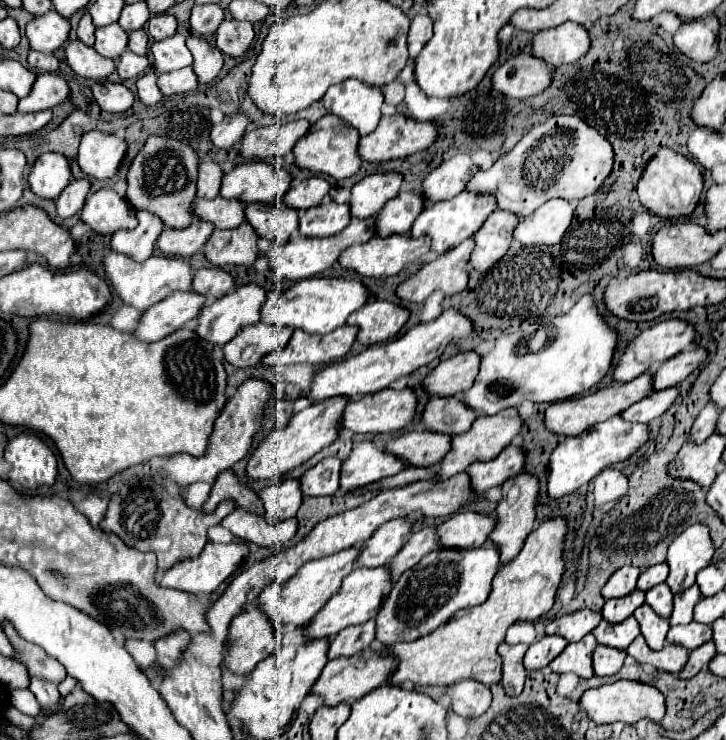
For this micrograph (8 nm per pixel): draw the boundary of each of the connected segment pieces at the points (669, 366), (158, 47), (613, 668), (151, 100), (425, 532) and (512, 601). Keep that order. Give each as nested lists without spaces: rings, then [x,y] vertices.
[[[693,344],[685,352],[681,352],[675,358],[663,362],[655,370],[655,380],[653,380],[655,390],[663,390],[663,388],[669,388],[669,386],[677,386],[691,372],[695,372],[697,368],[701,368],[701,364],[705,364],[707,356],[709,356],[707,348],[703,348],[699,344]]]
[[[179,32],[165,40],[153,42],[151,52],[155,56],[157,72],[173,72],[191,64],[191,52],[185,46],[185,36]]]
[[[597,646],[593,652],[593,670],[597,676],[613,676],[623,666],[627,652],[611,646]]]
[[[147,72],[137,80],[137,96],[143,104],[149,104],[149,106],[157,104],[163,98],[157,86],[157,72]]]
[[[427,526],[415,534],[411,534],[409,542],[401,548],[401,552],[395,556],[393,564],[391,564],[391,578],[393,582],[399,578],[401,572],[405,572],[407,568],[413,568],[427,552],[435,550],[439,542],[439,534],[435,526]]]
[[[565,516],[549,518],[527,536],[523,550],[509,564],[499,568],[493,580],[491,596],[483,604],[457,612],[447,624],[441,624],[435,632],[413,642],[383,646],[383,650],[389,656],[395,656],[399,662],[387,684],[411,680],[415,684],[451,686],[457,680],[477,680],[489,686],[501,680],[501,660],[497,660],[497,646],[505,640],[507,628],[523,620],[533,622],[549,612],[555,604],[555,596],[565,574],[563,544],[567,530],[569,522]]]

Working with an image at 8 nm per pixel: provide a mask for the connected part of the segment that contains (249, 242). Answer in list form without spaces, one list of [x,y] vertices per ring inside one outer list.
[[[241,224],[235,230],[215,230],[205,244],[205,256],[215,266],[251,266],[259,256],[259,234],[251,224]]]

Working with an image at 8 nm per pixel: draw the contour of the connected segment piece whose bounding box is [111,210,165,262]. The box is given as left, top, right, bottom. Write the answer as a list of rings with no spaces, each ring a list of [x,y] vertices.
[[[137,210],[137,228],[133,230],[119,230],[111,238],[111,248],[115,252],[127,254],[139,262],[147,260],[157,244],[157,238],[165,230],[165,224],[159,216],[149,210]]]

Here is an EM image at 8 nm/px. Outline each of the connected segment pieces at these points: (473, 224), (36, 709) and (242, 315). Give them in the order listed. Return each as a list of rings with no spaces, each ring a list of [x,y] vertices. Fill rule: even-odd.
[[[463,190],[451,200],[441,200],[431,206],[425,206],[425,210],[417,216],[417,220],[411,226],[411,236],[429,234],[433,240],[431,252],[443,254],[449,248],[455,248],[457,244],[461,244],[465,238],[471,238],[479,230],[479,226],[489,218],[489,214],[495,210],[497,210],[497,200],[493,194],[473,194]]]
[[[13,690],[11,692],[11,704],[29,716],[39,716],[43,710],[31,690]]]
[[[245,284],[245,286],[239,286],[235,288],[231,294],[225,294],[223,298],[217,298],[211,306],[205,306],[199,314],[199,326],[197,326],[197,334],[203,338],[203,340],[209,340],[217,346],[223,346],[225,342],[229,342],[243,326],[247,324],[255,324],[259,322],[259,316],[261,316],[261,306],[265,304],[267,300],[267,290],[259,284]]]

